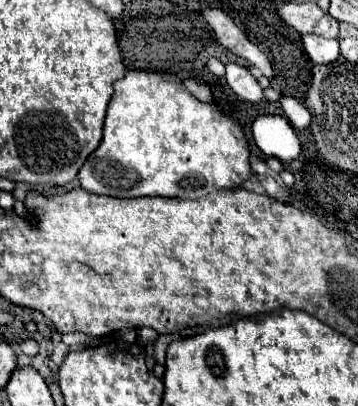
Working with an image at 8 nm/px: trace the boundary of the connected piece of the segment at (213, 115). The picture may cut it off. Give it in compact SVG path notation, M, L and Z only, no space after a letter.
M129 70L113 88L115 94L107 108L101 144L79 170L79 182L85 190L117 198L165 196L193 200L221 188L241 186L251 176L249 144L241 126L217 106L203 104L191 96L177 76L167 72Z

